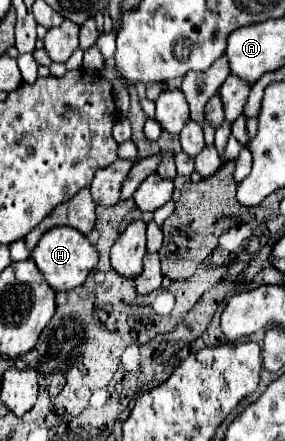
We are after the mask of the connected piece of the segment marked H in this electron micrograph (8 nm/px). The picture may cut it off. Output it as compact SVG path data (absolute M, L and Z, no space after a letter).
M55 226L41 236L41 240L37 242L37 246L31 252L31 258L39 266L41 274L49 282L49 286L53 286L55 292L61 292L61 290L73 290L73 288L81 286L87 280L89 272L95 268L99 254L81 232L77 232L69 226Z

